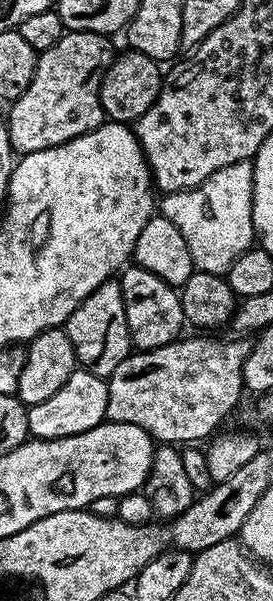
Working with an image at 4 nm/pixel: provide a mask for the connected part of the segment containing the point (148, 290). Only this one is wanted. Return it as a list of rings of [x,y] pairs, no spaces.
[[[136,264],[121,270],[118,286],[124,295],[124,315],[128,315],[130,343],[135,350],[164,347],[183,336],[186,325],[184,307],[175,286],[164,283],[160,275],[152,275],[152,271],[144,271]]]

